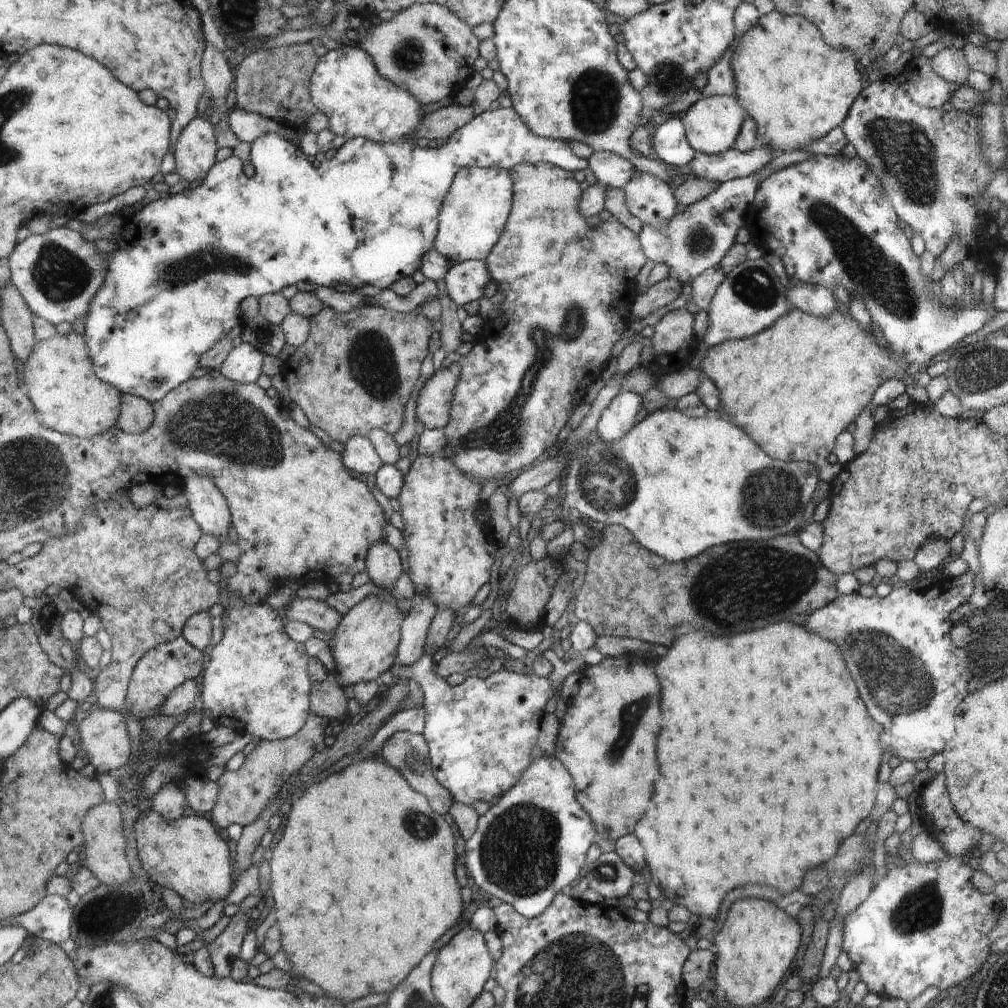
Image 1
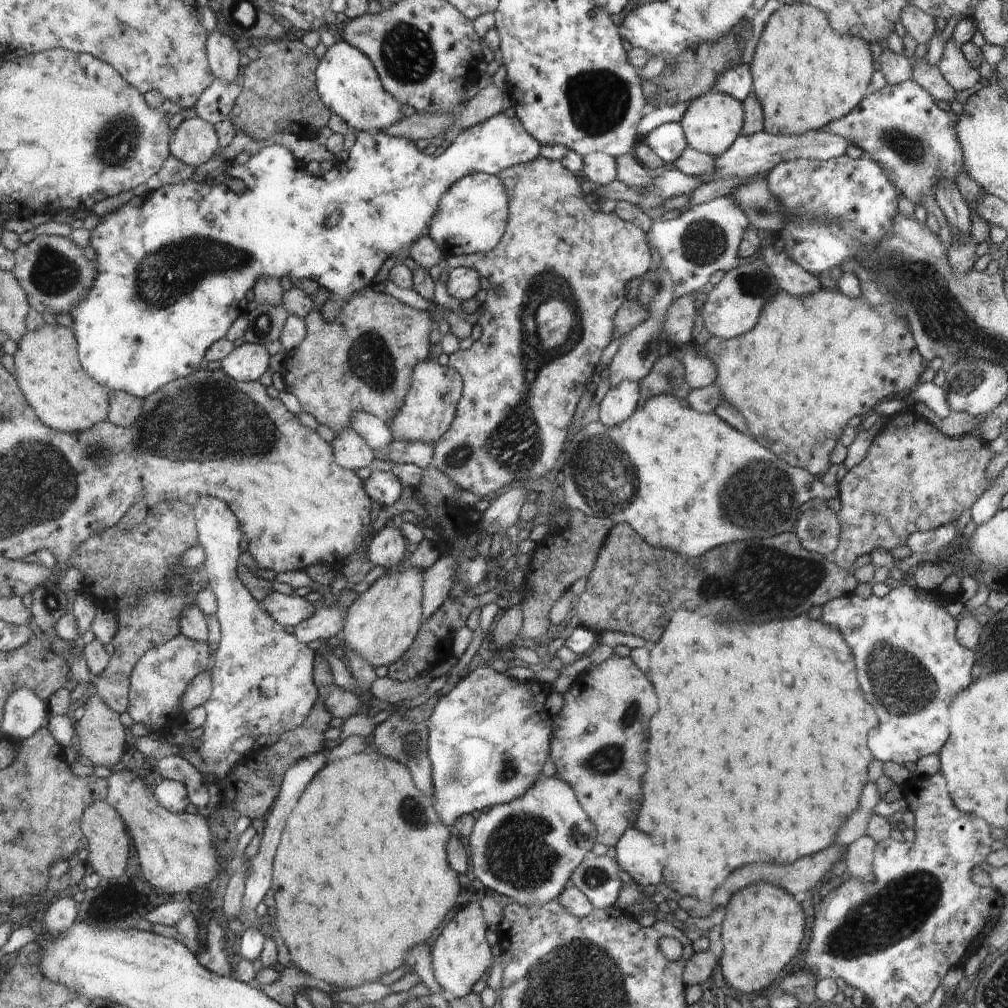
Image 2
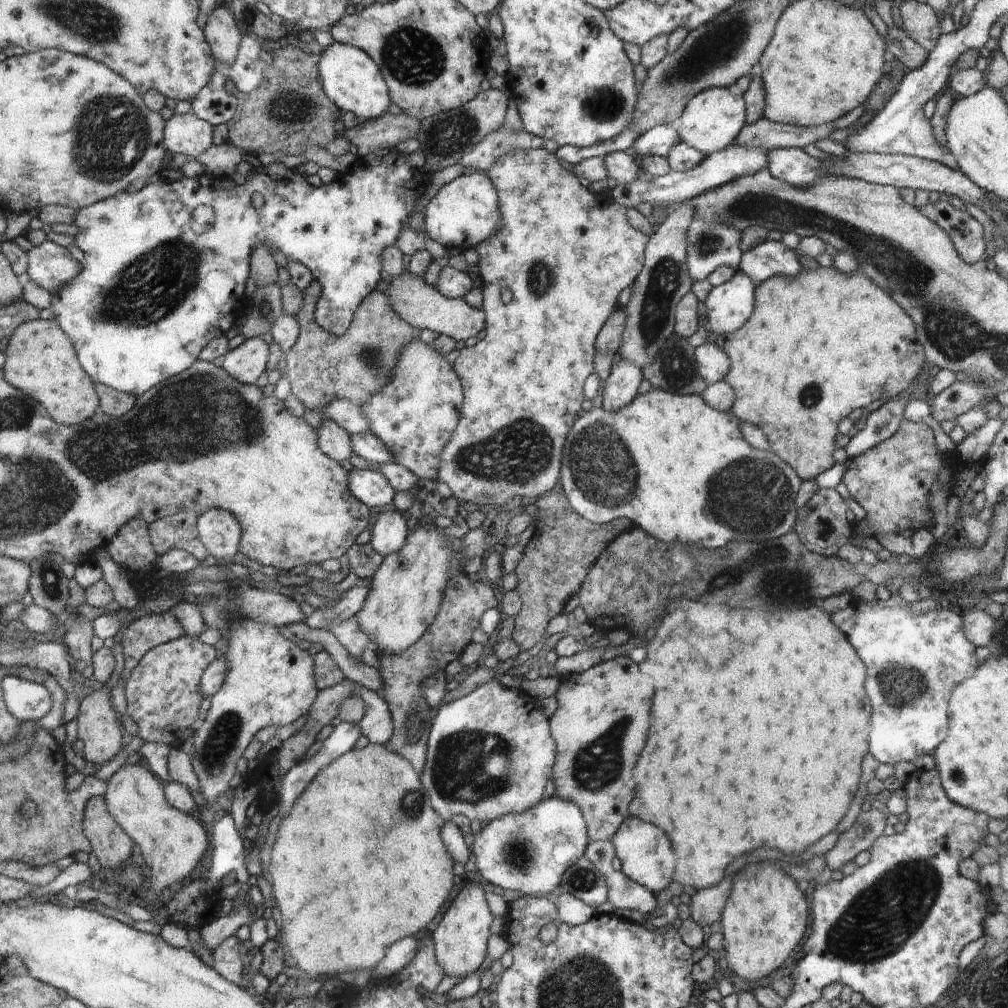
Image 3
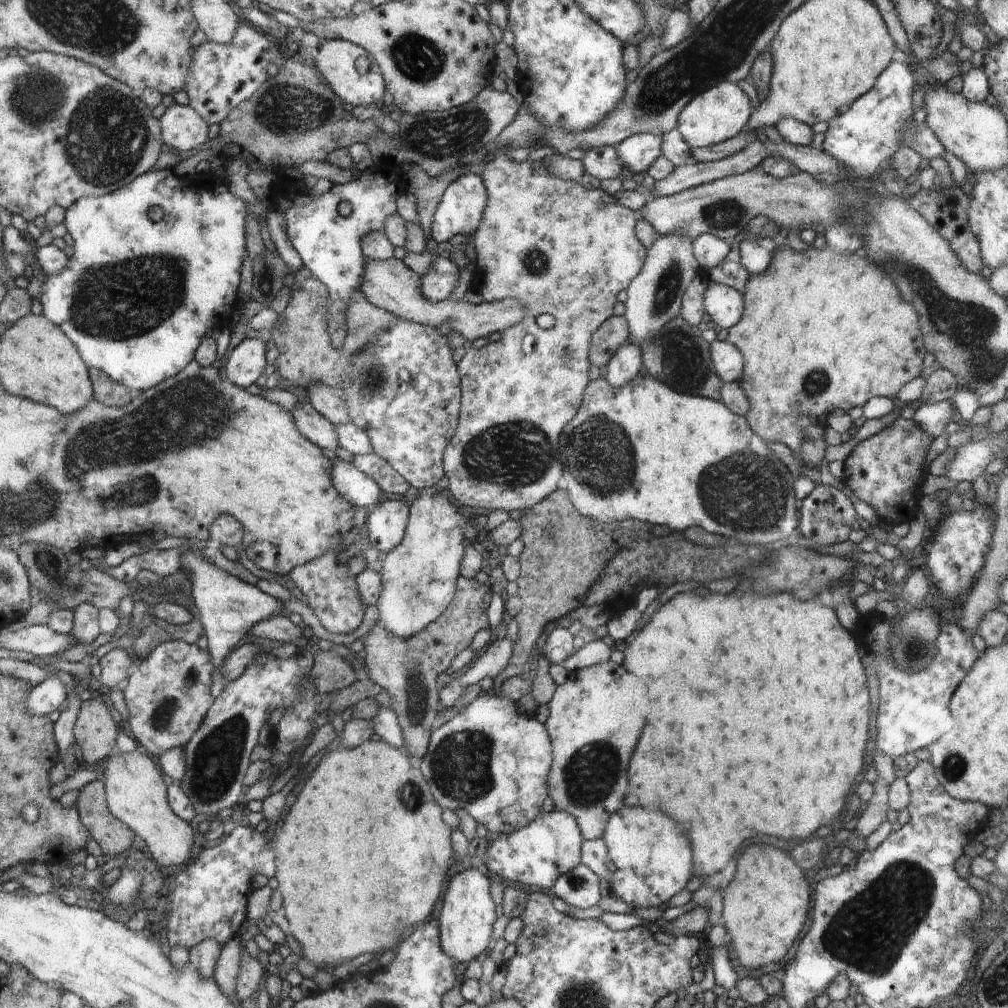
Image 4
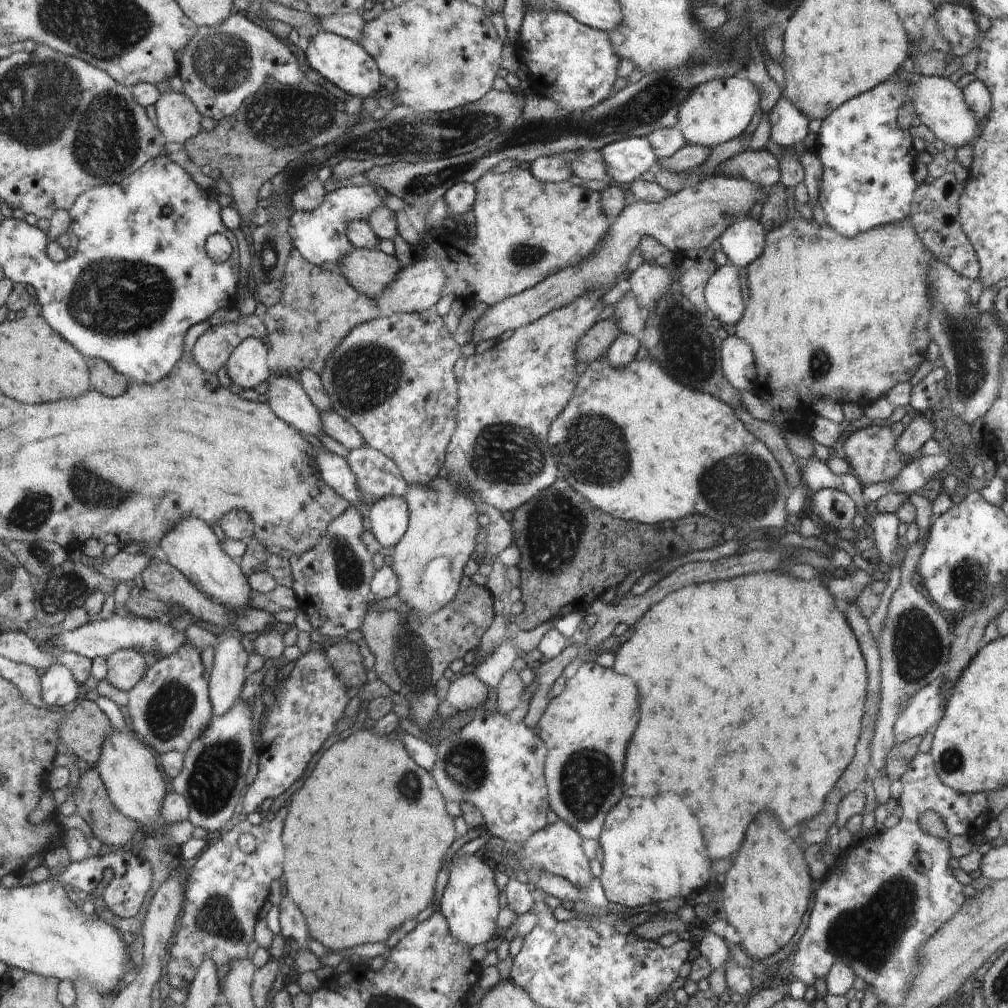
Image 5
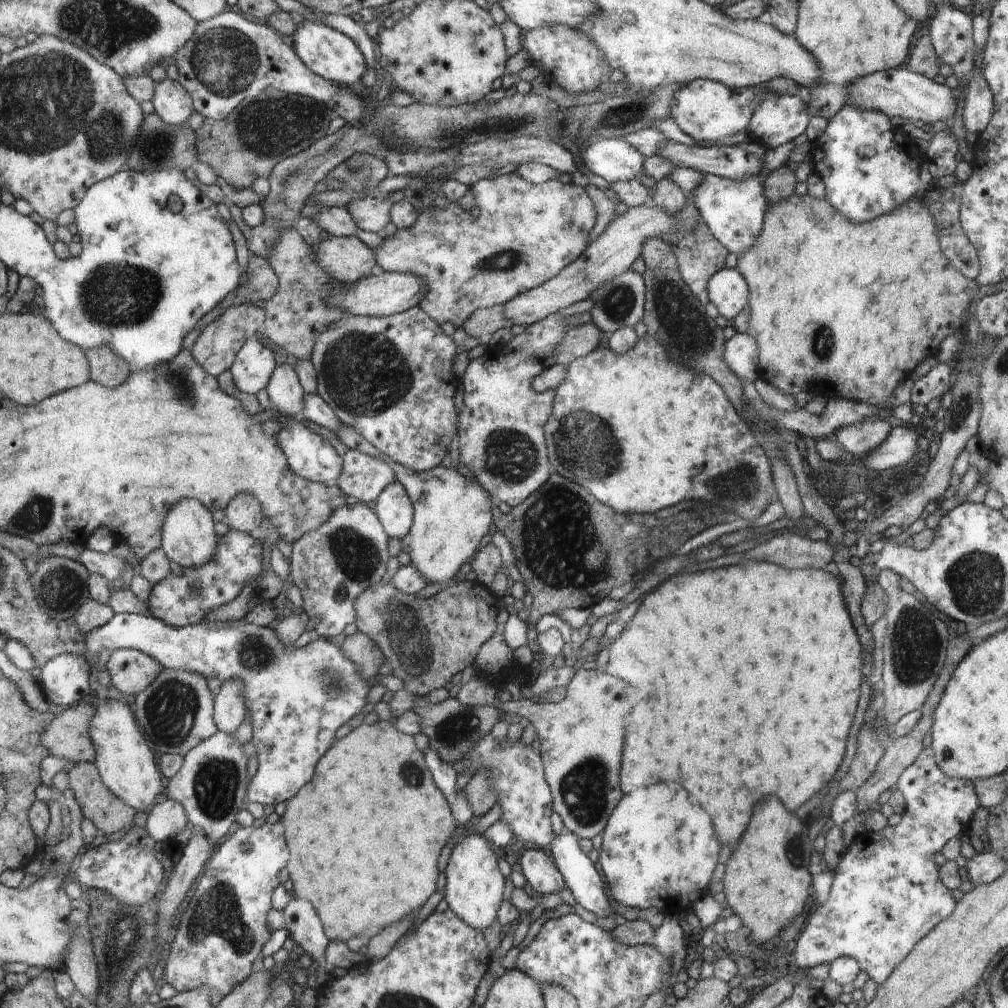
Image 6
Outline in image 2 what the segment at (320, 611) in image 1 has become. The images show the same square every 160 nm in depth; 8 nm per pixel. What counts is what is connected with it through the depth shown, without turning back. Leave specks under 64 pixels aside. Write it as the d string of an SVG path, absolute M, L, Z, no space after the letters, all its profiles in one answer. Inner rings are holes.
M277 591L270 593L260 604L276 622L294 627L306 621L319 606L318 603L306 601L303 596L285 595Z

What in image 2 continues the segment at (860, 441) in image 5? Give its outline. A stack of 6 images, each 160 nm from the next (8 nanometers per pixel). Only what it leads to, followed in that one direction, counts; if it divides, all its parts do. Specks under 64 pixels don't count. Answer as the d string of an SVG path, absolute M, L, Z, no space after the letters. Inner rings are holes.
M905 407L888 418L870 443L864 460L841 473L836 484L839 488L836 506L841 522L841 539L829 558L840 568L847 570L859 556L870 554L872 548L880 547L891 552L897 546L906 545L912 533L933 531L956 521L991 485L985 472L994 457L988 441L983 441L972 433L947 437L911 407Z

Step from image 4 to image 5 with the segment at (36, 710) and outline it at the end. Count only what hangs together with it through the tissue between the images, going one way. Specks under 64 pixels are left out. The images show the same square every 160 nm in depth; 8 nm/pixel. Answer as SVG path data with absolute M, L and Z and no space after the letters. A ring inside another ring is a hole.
M53 664L41 676L41 695L48 708L57 704L66 706L83 692L72 671L61 664Z

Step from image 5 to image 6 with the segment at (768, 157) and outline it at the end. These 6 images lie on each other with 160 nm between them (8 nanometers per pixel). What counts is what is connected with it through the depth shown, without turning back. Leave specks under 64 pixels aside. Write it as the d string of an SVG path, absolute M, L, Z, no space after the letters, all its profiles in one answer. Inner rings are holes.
M668 140L660 148L662 155L676 167L694 169L725 179L740 180L745 176L758 175L764 165L763 159L735 147L734 145L685 145Z

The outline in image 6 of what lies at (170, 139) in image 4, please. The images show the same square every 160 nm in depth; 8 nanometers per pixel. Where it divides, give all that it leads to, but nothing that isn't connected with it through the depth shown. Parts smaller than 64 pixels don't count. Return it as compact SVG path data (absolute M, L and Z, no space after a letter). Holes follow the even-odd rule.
M169 77L156 82L151 101L155 113L169 125L186 124L194 110L194 99L191 93L181 82Z

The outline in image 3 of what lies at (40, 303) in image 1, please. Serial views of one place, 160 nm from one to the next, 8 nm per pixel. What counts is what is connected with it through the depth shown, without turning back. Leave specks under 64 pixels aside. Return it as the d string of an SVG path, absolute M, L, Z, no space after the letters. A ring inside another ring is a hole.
M51 241L32 245L27 255L26 277L43 286L51 296L59 293L82 272L82 265L70 256L70 250Z

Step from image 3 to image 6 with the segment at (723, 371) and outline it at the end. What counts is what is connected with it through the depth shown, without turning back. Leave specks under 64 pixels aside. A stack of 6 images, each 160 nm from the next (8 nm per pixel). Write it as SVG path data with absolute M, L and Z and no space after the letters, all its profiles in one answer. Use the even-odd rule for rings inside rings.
M736 333L726 344L724 358L740 378L754 382L758 377L759 348L748 333Z

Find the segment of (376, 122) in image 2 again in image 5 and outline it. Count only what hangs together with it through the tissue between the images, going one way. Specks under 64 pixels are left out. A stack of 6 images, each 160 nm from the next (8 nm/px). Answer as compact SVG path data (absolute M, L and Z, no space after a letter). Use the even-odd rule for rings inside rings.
M320 30L313 33L309 45L305 50L305 55L310 66L318 74L322 74L326 80L330 80L332 84L336 84L338 88L354 97L359 96L364 98L368 94L372 94L381 85L381 72L377 66L377 62L364 50L363 46L360 46L353 40Z

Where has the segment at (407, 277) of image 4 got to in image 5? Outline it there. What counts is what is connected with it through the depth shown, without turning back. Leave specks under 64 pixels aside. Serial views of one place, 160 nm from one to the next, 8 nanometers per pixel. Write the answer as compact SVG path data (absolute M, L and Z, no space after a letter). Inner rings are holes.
M714 174L699 183L686 185L682 190L669 194L657 203L635 201L625 206L622 212L614 216L614 224L610 233L602 240L599 248L580 262L575 268L551 274L546 280L532 286L532 290L505 298L496 305L489 306L486 312L476 321L472 342L477 345L482 341L497 339L506 330L518 331L535 321L549 316L556 309L570 305L578 297L598 289L610 289L627 272L627 262L642 244L642 238L651 236L673 254L680 250L689 251L695 248L708 248L714 244L724 232L748 213L756 202L763 202L766 195L761 188L746 179ZM355 247L336 266L336 270L347 278L356 291L373 299L394 282L401 268L395 255L386 255L378 249Z

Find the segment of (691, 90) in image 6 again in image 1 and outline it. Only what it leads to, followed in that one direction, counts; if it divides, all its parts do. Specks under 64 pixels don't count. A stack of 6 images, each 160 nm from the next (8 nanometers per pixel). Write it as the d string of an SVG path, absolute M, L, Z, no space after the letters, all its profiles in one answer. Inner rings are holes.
M714 95L698 100L681 117L686 127L688 142L696 151L707 155L721 155L735 146L746 120L746 112L741 110L736 97Z

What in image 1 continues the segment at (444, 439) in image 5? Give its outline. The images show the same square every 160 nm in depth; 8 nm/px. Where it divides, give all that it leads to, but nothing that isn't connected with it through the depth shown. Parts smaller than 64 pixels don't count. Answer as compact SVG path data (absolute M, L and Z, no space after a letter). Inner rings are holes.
M459 366L438 369L418 392L416 416L425 429L443 429L449 421Z

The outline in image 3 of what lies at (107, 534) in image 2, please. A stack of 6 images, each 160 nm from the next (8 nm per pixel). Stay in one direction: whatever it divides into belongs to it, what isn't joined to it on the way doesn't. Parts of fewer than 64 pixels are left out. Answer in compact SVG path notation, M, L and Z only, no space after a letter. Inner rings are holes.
M180 511L166 515L148 525L151 543L157 555L172 549L182 549L193 554L200 563L209 555L199 537L198 516L193 512ZM171 612L150 614L133 620L125 632L122 650L124 654L124 670L122 680L126 680L139 662L155 646L184 638L188 632Z

